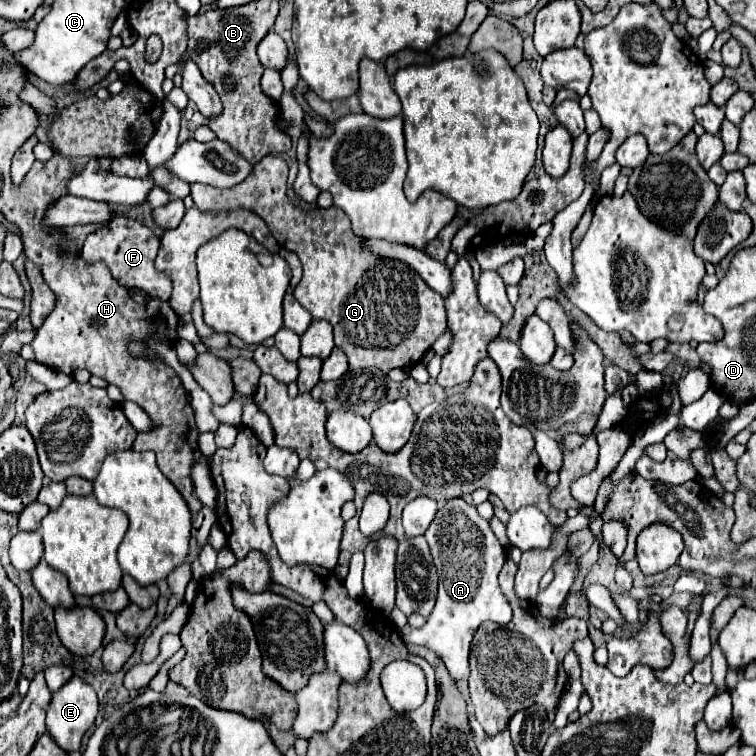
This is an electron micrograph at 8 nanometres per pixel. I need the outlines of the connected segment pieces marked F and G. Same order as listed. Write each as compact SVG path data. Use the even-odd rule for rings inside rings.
M116 217L112 223L100 227L92 235L88 235L80 255L84 261L104 261L112 273L112 277L118 281L118 285L126 289L142 289L150 297L159 297L169 300L172 293L172 281L168 275L160 273L154 267L154 259L160 247L160 237L156 237L146 225L130 219L130 217Z
M266 155L260 163L254 165L256 171L252 175L232 187L232 189L216 189L208 185L194 183L192 185L192 199L194 205L200 211L234 211L234 209L250 209L258 213L262 219L266 219L270 233L276 237L276 241L288 249L294 251L304 267L302 281L294 287L294 297L298 303L310 311L314 319L324 319L334 329L334 343L338 349L342 349L348 357L350 369L366 369L366 367L378 367L380 371L388 373L390 369L410 369L416 363L422 361L424 353L432 347L434 339L438 339L444 333L446 327L446 309L444 301L436 291L432 291L424 279L406 263L390 257L376 257L372 251L366 251L360 243L362 239L352 233L350 219L340 211L338 207L330 209L310 209L304 211L296 203L290 201L286 195L286 181L288 181L288 165L282 157Z

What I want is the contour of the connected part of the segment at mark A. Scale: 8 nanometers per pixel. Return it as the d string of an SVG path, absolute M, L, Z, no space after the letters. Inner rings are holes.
M450 499L438 507L438 513L424 533L434 565L438 569L438 599L424 627L402 627L402 639L406 643L422 645L434 651L446 665L450 677L460 683L468 679L468 653L476 629L484 621L496 621L508 625L512 621L512 607L506 601L498 585L498 573L506 561L506 549L498 543L488 521L482 519L476 507L470 507L464 499Z

